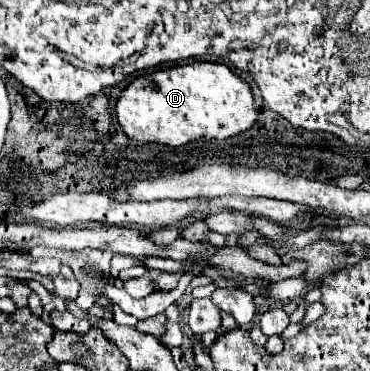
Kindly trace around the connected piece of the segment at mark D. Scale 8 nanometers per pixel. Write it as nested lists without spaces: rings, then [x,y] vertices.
[[[193,62],[139,76],[125,86],[115,110],[121,128],[131,140],[169,146],[183,146],[199,138],[223,140],[245,132],[257,120],[251,86],[219,62]]]

